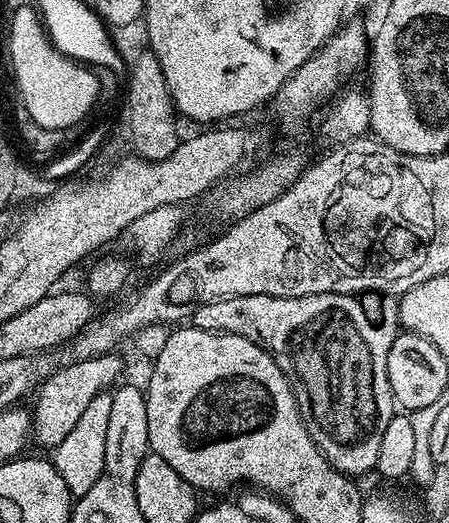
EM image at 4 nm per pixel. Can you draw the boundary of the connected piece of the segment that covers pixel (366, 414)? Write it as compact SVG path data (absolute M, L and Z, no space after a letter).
M337 292L296 298L252 294L213 300L210 304L197 305L192 312L193 327L243 336L270 353L276 366L280 366L283 374L290 379L294 401L298 403L298 412L312 442L316 442L331 468L351 478L375 471L384 430L396 414L394 395L388 386L388 350L400 331L397 303L384 305L382 321L373 324L365 306L358 300L361 299Z

